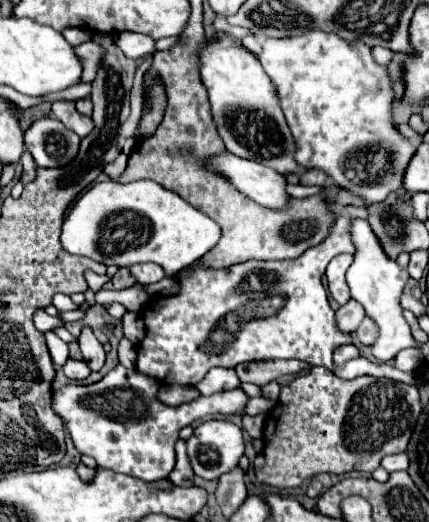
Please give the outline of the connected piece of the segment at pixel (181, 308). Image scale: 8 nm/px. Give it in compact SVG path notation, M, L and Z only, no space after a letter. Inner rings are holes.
M345 208L337 210L337 222L333 226L333 232L321 246L309 248L303 256L297 260L249 260L235 264L231 268L215 270L199 264L195 260L191 264L189 276L179 280L179 292L173 296L157 296L151 298L149 306L143 310L143 322L147 328L147 334L143 342L137 348L137 370L159 380L161 384L181 384L181 386L197 386L205 374L213 366L221 368L235 368L241 362L253 362L253 360L303 360L311 366L327 366L335 376L343 380L353 380L358 376L385 376L391 380L413 384L413 372L401 372L391 364L377 364L371 360L362 362L347 362L343 368L337 368L333 362L333 348L337 344L348 344L352 342L350 334L337 332L337 326L333 324L333 310L327 302L327 292L321 284L321 276L325 274L327 264L341 254L343 250L355 250L355 244L351 240L351 216L345 212ZM249 274L271 274L275 292L245 292L243 286L247 284Z

